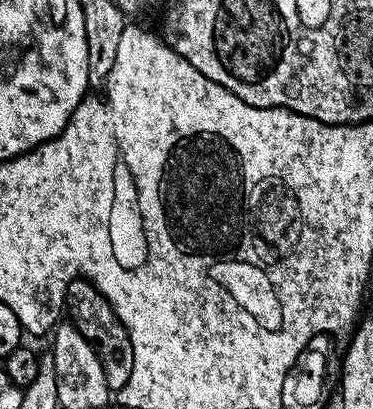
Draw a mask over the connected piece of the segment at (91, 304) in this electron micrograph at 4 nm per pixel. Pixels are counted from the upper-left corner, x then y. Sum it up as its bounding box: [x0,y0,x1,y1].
[65,278,133,393]

